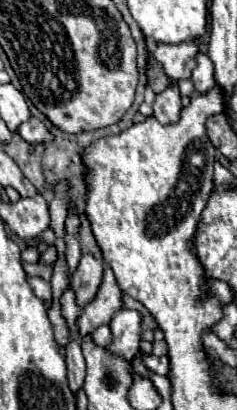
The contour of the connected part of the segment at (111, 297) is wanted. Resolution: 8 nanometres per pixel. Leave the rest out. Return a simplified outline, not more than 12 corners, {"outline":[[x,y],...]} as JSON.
{"outline":[[106,265],[96,297],[76,319],[80,335],[110,325],[122,291]]}

